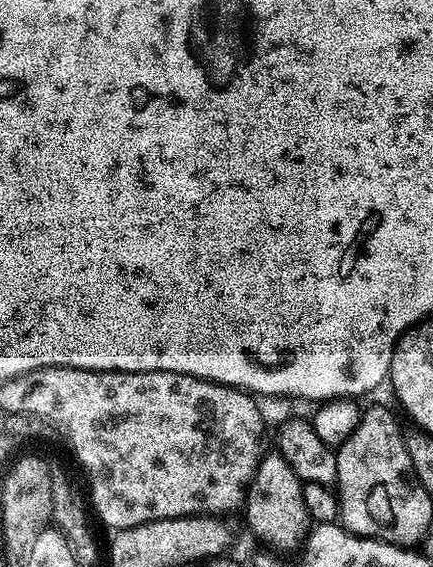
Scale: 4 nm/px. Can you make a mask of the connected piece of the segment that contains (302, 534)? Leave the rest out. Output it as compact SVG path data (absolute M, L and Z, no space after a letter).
M269 453L260 459L252 486L248 488L243 513L247 515L252 533L266 544L266 548L293 549L306 540L311 522L305 509L303 483L282 455Z

